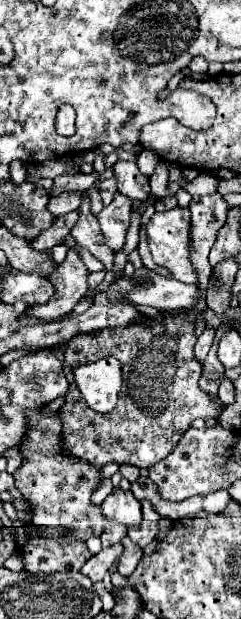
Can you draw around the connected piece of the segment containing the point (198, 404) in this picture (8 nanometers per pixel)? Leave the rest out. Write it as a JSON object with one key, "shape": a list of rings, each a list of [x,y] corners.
{"shape":[[[199,299],[189,309],[161,311],[159,321],[143,317],[141,323],[81,333],[69,341],[64,357],[72,372],[77,364],[93,363],[111,355],[121,363],[123,389],[113,411],[97,413],[85,401],[79,401],[75,381],[69,385],[67,399],[57,411],[63,421],[63,447],[67,453],[99,467],[109,461],[151,467],[169,455],[193,419],[221,415],[225,405],[219,397],[211,399],[199,389],[201,363],[193,355],[195,321],[205,309],[205,301]]]}

